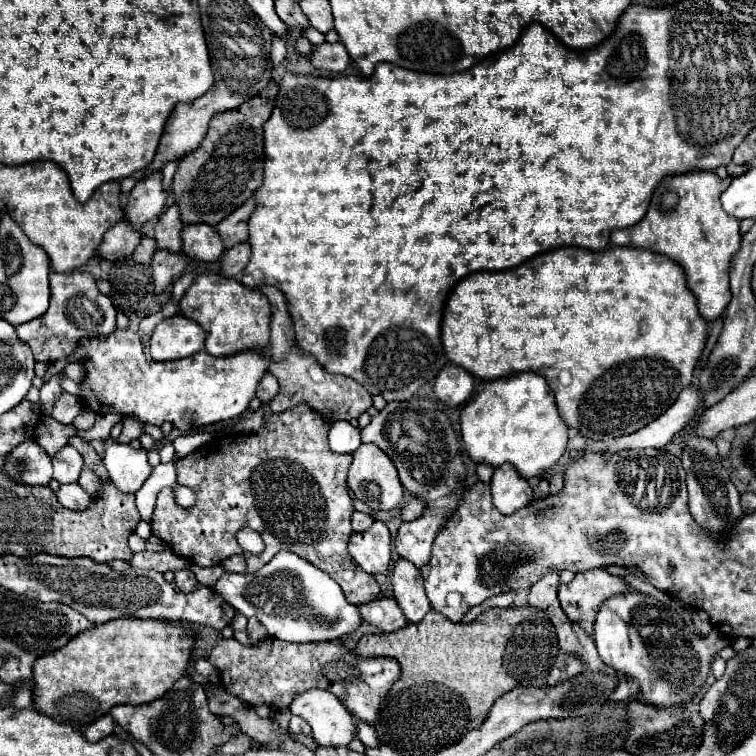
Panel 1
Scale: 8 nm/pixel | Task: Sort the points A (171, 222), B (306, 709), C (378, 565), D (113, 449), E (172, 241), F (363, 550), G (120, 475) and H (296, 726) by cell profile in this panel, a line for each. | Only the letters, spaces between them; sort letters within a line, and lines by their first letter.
A E
B
C F
D G
H

